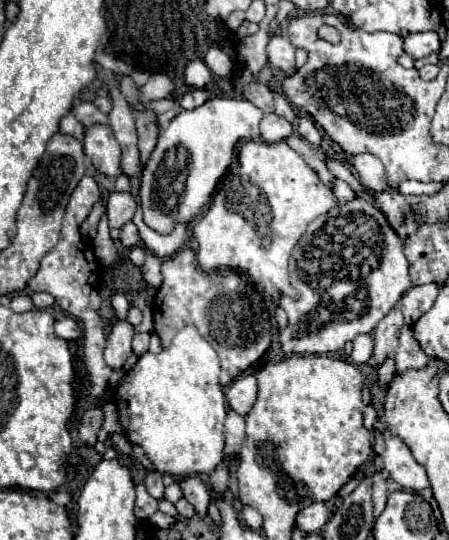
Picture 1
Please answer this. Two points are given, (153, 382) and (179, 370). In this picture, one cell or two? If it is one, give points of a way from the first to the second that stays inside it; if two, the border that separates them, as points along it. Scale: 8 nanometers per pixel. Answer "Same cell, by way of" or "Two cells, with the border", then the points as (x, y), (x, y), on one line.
Same cell, by way of (164, 371)

